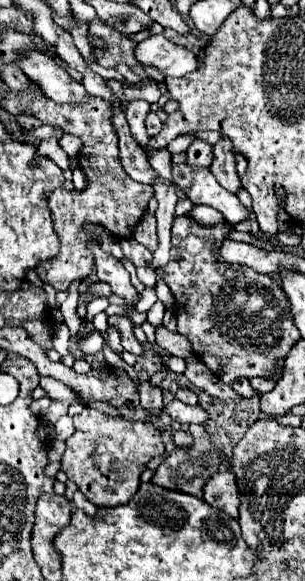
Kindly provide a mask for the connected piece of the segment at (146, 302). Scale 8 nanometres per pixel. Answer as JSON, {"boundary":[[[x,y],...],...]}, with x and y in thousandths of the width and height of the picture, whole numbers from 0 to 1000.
{"boundary":[[[479,494],[466,504],[459,504],[459,518],[452,518],[452,528],[446,528],[446,535],[466,535],[466,539],[479,539],[511,518],[518,518],[518,511],[511,511],[511,497],[505,494]]]}

